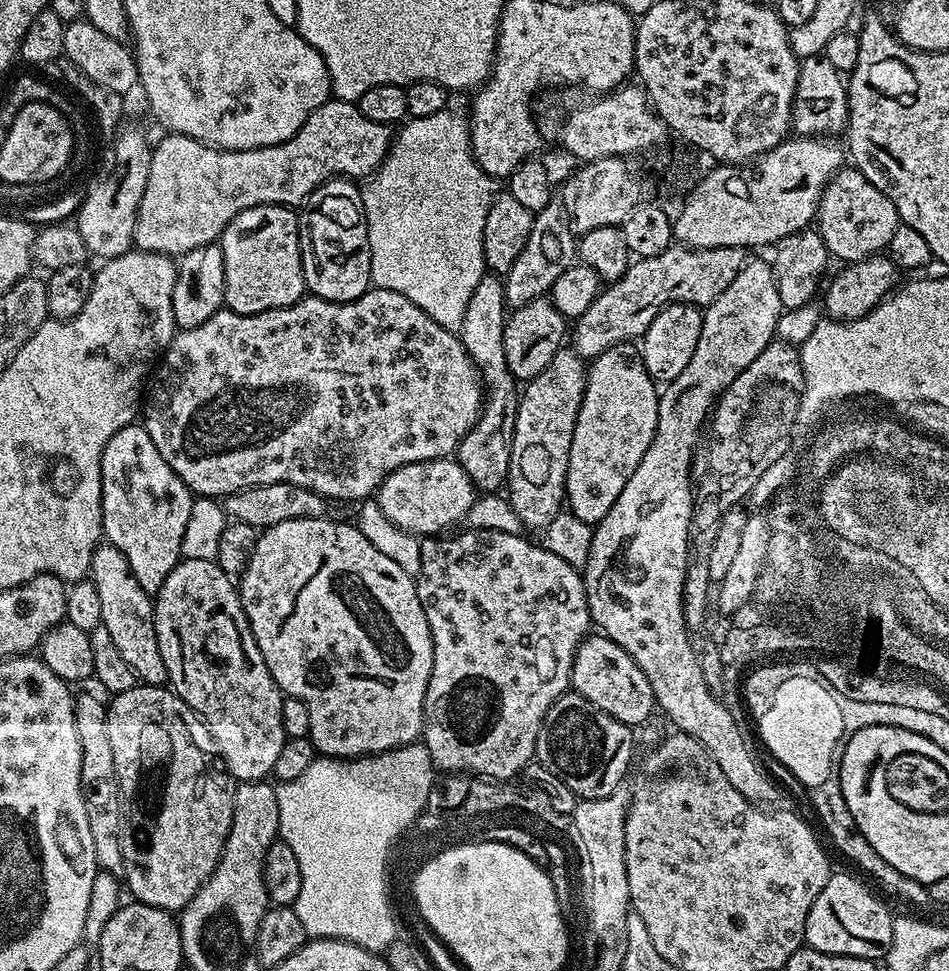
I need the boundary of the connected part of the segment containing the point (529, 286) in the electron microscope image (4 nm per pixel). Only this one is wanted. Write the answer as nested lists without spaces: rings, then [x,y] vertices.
[[[549,206],[535,213],[530,238],[526,238],[526,246],[522,246],[522,254],[518,254],[514,266],[506,274],[504,293],[508,299],[508,308],[521,308],[526,302],[539,300],[551,293],[554,282],[572,267],[578,256],[578,240],[568,223],[568,213],[560,206]]]

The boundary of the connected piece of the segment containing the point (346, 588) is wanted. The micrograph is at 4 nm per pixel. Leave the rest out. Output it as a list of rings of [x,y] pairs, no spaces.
[[[294,518],[290,522],[278,522],[278,526],[270,526],[263,529],[257,535],[256,545],[250,554],[250,558],[246,562],[244,571],[238,577],[238,591],[240,593],[240,601],[244,607],[246,618],[250,622],[250,630],[254,634],[254,638],[258,642],[260,652],[264,656],[266,666],[270,670],[270,674],[274,678],[274,682],[280,687],[281,692],[285,696],[293,696],[302,702],[306,702],[306,706],[310,710],[310,730],[308,736],[311,737],[312,744],[315,751],[324,758],[355,758],[357,756],[370,756],[378,752],[388,752],[391,748],[401,748],[404,744],[414,744],[421,739],[424,731],[424,699],[426,698],[426,690],[430,682],[430,674],[434,666],[434,646],[432,645],[432,631],[430,630],[430,622],[426,622],[426,610],[422,610],[422,602],[418,598],[418,590],[416,589],[416,582],[414,576],[402,570],[397,562],[391,558],[386,558],[377,547],[372,546],[369,541],[359,532],[357,525],[350,522],[350,524],[339,524],[336,520],[328,520],[329,518]]]

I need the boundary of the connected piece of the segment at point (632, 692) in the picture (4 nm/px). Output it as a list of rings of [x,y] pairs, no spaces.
[[[589,634],[576,647],[570,688],[586,698],[586,702],[610,714],[610,718],[629,726],[642,723],[651,714],[652,708],[657,707],[650,682],[646,674],[642,674],[638,662],[634,662],[634,658],[630,658],[622,646],[603,634]]]

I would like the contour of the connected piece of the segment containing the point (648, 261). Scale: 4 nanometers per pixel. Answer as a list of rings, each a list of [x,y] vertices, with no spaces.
[[[676,242],[672,247],[662,250],[657,256],[645,256],[636,258],[629,263],[626,274],[622,278],[611,281],[601,291],[600,295],[586,306],[586,310],[580,316],[575,317],[573,326],[570,328],[571,347],[580,356],[594,358],[602,354],[610,346],[635,341],[643,337],[644,332],[658,318],[658,314],[668,304],[695,304],[707,306],[738,278],[738,270],[742,270],[746,263],[746,252],[742,248],[685,248],[683,244]]]

